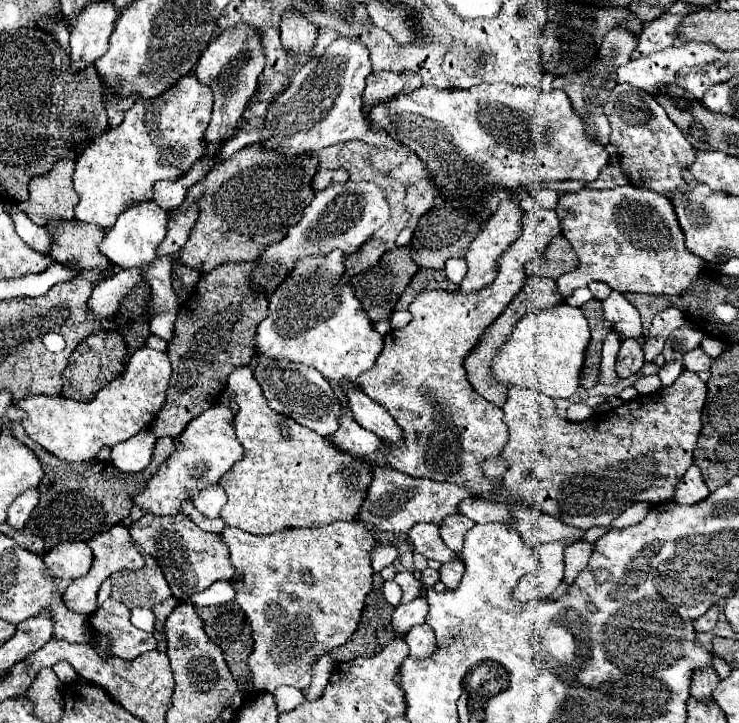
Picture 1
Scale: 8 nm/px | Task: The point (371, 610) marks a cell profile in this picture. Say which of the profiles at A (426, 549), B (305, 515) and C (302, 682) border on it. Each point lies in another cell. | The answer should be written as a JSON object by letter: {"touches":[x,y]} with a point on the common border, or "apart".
{"A":"apart","B":"apart","C":{"touches":[359,616]}}

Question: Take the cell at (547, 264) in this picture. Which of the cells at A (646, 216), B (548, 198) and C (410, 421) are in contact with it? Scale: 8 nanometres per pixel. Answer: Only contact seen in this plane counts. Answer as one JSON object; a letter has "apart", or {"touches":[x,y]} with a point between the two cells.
{"A":{"touches":[576,256]},"B":"apart","C":{"touches":[524,265]}}

